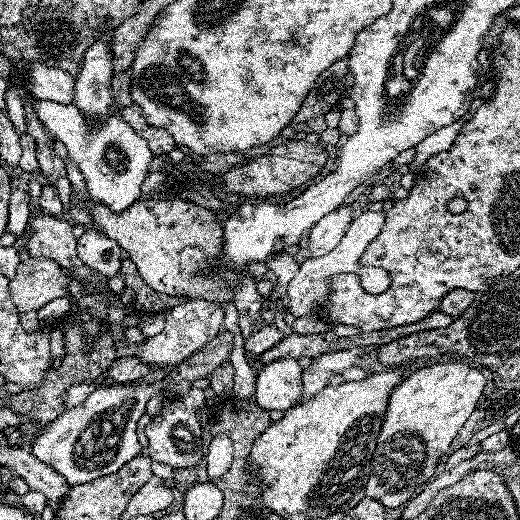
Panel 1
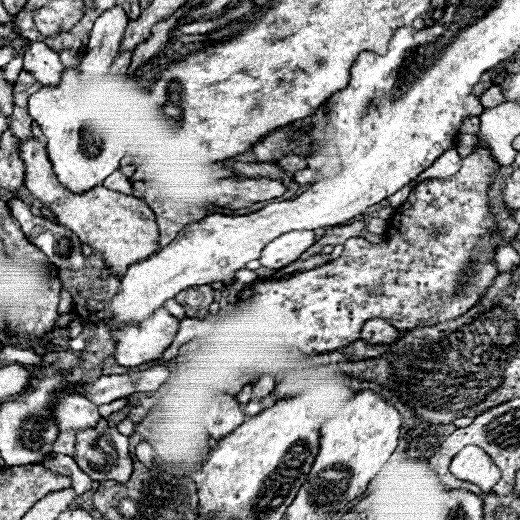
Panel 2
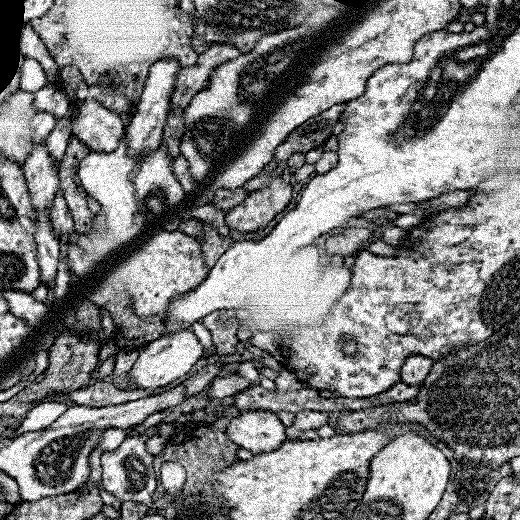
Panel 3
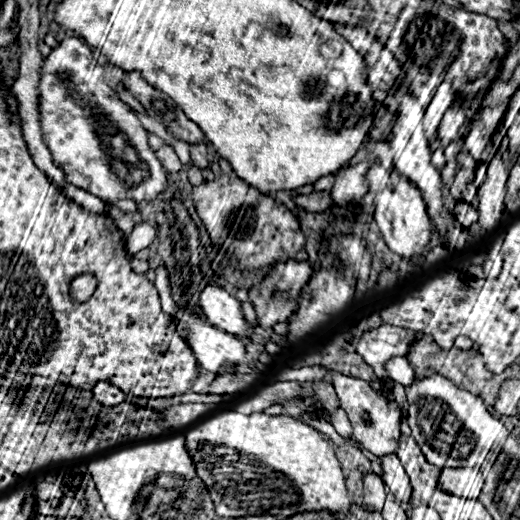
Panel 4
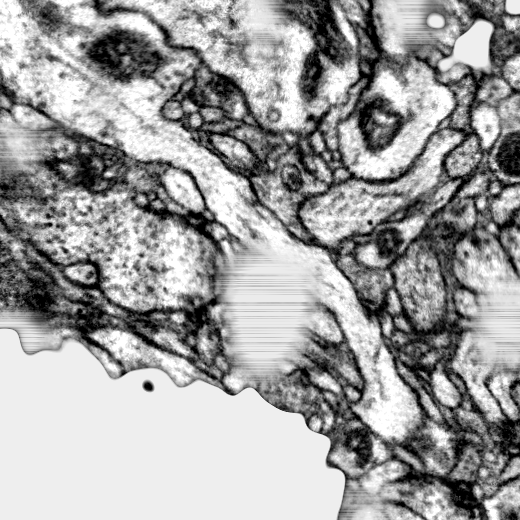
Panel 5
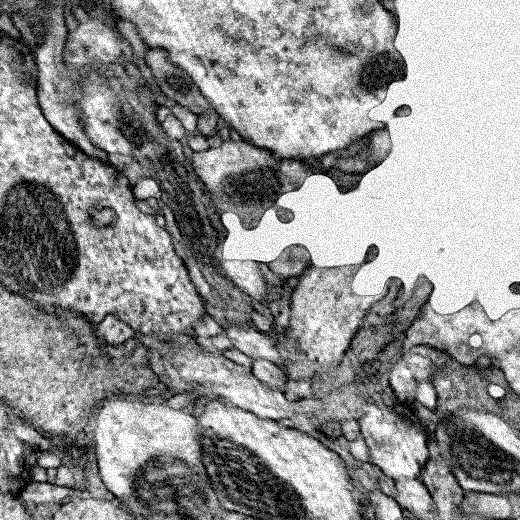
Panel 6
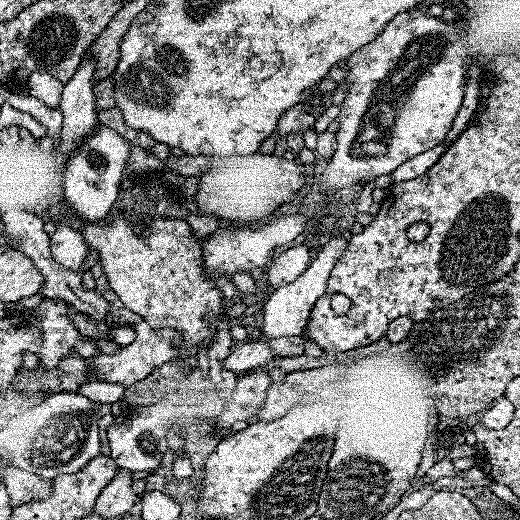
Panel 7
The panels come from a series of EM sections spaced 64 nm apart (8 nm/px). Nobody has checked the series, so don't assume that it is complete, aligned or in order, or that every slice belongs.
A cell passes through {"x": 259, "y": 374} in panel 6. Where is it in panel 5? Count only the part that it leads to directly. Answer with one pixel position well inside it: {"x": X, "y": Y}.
{"x": 241, "y": 381}

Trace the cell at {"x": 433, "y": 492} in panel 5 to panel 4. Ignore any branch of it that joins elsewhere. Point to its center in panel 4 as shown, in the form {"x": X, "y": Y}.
{"x": 456, "y": 516}

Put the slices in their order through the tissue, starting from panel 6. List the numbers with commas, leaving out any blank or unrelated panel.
6, 4, 7, 1, 3, 2, 5

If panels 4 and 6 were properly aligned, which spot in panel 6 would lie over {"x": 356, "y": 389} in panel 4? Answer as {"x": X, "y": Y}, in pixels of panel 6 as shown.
{"x": 379, "y": 415}

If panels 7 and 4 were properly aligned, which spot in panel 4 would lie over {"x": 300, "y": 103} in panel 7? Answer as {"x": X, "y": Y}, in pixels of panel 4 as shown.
{"x": 185, "y": 117}

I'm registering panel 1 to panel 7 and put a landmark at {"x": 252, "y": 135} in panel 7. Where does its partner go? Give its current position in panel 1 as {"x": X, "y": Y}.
{"x": 274, "y": 124}

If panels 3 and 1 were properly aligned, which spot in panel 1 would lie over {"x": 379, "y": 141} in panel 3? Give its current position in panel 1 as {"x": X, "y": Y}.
{"x": 381, "y": 96}

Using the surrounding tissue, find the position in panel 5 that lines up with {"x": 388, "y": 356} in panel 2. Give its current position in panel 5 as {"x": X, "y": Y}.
{"x": 66, "y": 297}

